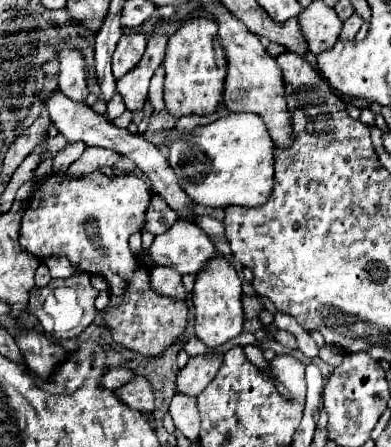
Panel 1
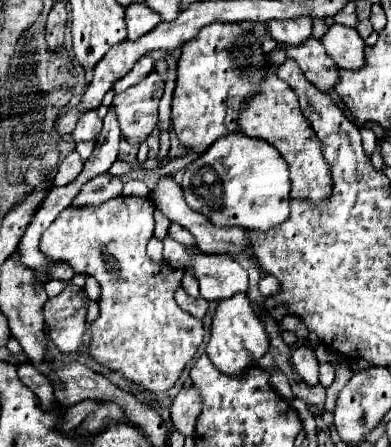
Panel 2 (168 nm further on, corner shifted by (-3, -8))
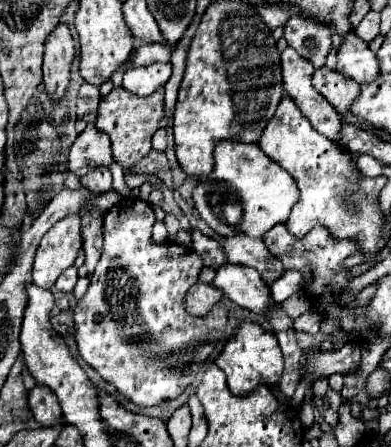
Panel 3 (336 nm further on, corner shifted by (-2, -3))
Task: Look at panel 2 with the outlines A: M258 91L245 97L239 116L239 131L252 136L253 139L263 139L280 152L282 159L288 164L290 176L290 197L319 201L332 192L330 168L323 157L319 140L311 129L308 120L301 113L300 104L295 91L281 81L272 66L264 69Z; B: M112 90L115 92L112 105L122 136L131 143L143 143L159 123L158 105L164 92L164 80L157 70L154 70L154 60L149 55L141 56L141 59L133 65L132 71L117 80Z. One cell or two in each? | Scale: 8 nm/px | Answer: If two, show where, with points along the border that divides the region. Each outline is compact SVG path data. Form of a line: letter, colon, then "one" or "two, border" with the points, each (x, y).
A: one
B: two, border (153, 68), (138, 82), (115, 94)

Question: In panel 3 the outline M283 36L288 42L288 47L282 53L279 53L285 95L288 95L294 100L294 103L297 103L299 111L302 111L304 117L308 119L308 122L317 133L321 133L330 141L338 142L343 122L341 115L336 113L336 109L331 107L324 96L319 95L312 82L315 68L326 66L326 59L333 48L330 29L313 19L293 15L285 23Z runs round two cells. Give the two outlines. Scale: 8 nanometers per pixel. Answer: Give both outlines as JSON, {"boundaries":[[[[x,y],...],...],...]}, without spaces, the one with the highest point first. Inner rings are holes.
{"boundaries":[[[[293,15],[283,32],[289,47],[293,47],[300,57],[307,59],[315,68],[326,66],[326,59],[331,52],[332,33],[328,26],[313,19]]],[[[286,47],[282,53],[279,53],[279,57],[285,95],[288,95],[288,97],[294,100],[294,103],[297,103],[299,111],[302,111],[304,117],[308,119],[308,122],[310,122],[310,125],[317,133],[321,133],[330,141],[338,142],[343,120],[341,115],[336,113],[336,109],[331,107],[328,100],[324,99],[324,96],[319,95],[316,88],[313,87],[312,79],[315,67],[307,59],[300,57],[293,47]]]]}

